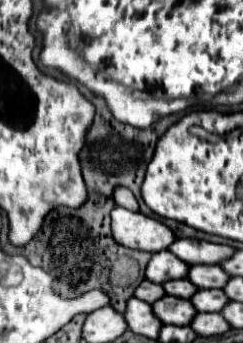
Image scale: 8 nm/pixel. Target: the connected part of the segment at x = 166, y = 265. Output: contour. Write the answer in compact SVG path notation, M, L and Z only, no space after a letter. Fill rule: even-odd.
M161 250L161 252L155 252L151 256L147 270L145 270L145 276L147 276L147 280L161 284L167 280L185 278L187 270L189 270L189 266L185 262L179 262L179 258L175 258L171 252Z

